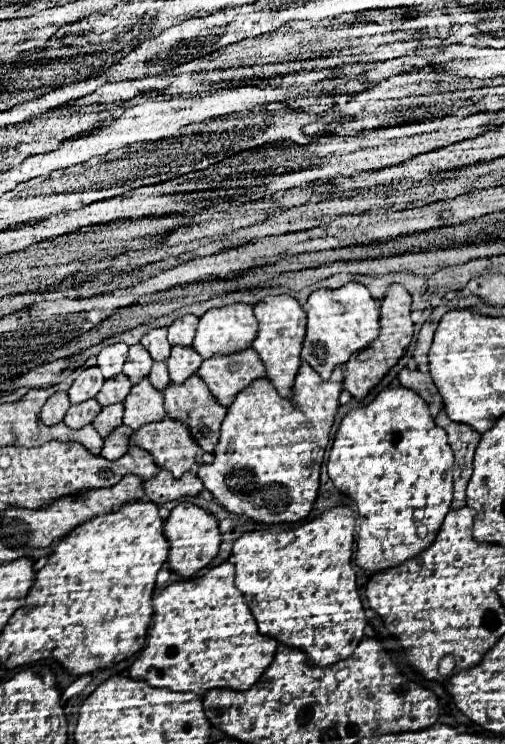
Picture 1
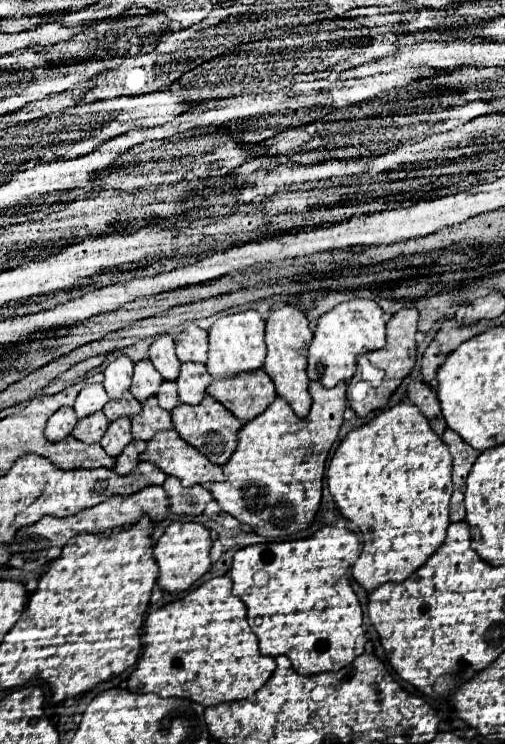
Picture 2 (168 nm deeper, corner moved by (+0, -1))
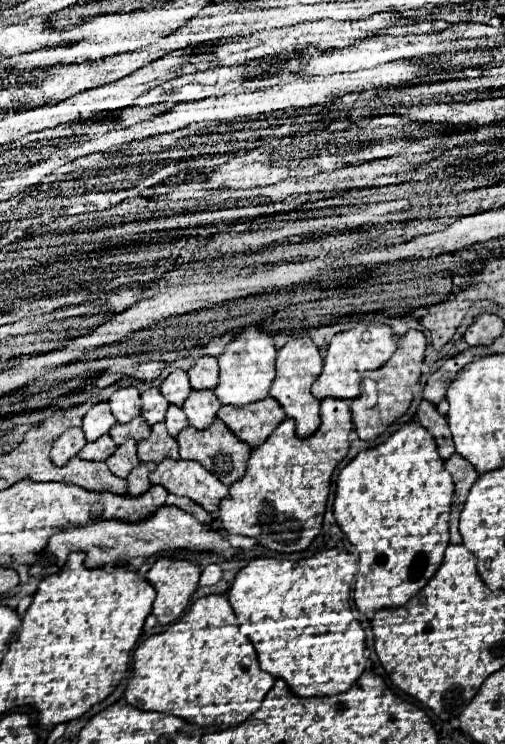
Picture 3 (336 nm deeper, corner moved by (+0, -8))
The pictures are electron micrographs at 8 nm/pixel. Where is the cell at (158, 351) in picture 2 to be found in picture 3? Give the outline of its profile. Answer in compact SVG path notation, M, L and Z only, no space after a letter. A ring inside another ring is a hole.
M176 368L176 370L172 370L172 372L164 378L160 390L164 392L164 398L166 398L170 404L182 406L192 388L190 388L190 382L188 382L186 372L180 370L180 368Z

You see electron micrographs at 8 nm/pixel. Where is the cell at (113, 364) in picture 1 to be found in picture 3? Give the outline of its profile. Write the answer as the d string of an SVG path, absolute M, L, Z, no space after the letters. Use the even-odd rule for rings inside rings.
M120 386L114 390L112 398L108 400L112 414L116 416L118 422L128 422L136 414L140 414L140 392L136 386Z

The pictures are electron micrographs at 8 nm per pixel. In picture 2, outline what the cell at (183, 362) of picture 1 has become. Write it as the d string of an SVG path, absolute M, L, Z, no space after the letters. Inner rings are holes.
M196 363L182 365L180 377L176 381L180 403L198 405L204 399L210 381L212 381L212 377L204 365L196 365Z

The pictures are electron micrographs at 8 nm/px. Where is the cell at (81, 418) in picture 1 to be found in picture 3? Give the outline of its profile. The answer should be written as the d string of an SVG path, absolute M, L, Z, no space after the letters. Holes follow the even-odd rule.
M100 436L100 440L86 442L86 446L78 452L82 460L106 460L116 450L116 444L110 436Z

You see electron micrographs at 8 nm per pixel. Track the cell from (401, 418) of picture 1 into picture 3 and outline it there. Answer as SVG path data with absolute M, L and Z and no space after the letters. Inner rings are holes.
M416 422L400 424L398 430L392 432L382 444L362 450L340 470L336 478L334 516L342 532L356 546L358 572L354 584L354 604L360 612L398 608L434 576L448 546L452 494L454 484L450 474L444 470L444 460L436 452L436 442L426 428Z

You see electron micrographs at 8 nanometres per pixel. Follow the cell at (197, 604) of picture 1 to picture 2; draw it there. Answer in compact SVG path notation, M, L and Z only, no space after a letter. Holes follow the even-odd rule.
M228 575L214 577L202 583L198 589L188 591L182 599L168 603L162 609L150 611L144 627L144 651L136 663L136 669L128 677L128 689L134 693L156 693L160 697L180 697L202 707L212 707L226 701L240 701L252 697L270 679L276 663L272 657L264 657L258 651L258 637L252 633L247 620L247 610L232 612L234 607L244 607L240 601L230 601L232 581Z

